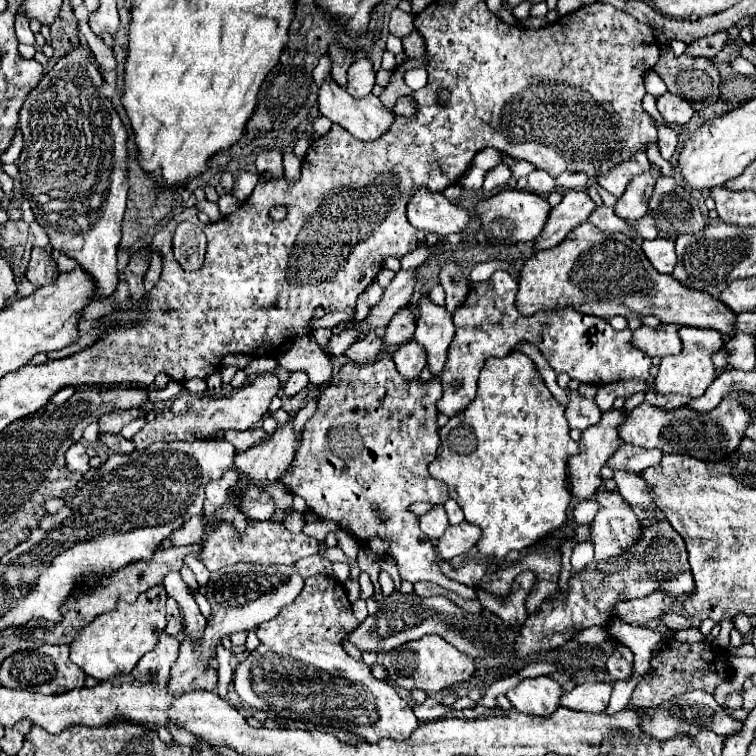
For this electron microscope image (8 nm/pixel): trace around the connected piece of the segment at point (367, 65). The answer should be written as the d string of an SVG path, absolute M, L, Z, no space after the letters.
M360 58L348 68L348 86L346 86L346 90L354 98L362 98L362 96L370 94L374 84L376 84L376 72L372 70L372 62L368 58Z

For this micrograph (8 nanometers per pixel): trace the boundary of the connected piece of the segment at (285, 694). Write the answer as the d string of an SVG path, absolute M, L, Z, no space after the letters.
M326 574L308 578L300 596L296 596L288 608L282 608L276 618L258 626L256 634L260 638L260 646L252 650L234 672L234 686L238 696L244 704L270 714L270 718L294 718L312 724L336 726L354 732L368 742L382 738L406 740L418 726L418 718L414 716L412 706L398 696L394 686L376 680L364 662L356 662L342 648L342 638L356 626L358 620L352 614L352 606L342 582Z

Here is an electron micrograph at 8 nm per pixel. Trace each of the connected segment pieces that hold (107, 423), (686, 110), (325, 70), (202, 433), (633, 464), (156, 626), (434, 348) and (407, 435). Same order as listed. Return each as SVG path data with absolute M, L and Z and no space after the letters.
M132 408L132 410L116 410L116 412L110 412L110 414L104 414L100 418L100 432L118 434L124 424L128 424L132 420L138 420L140 416L146 416L146 410Z
M670 92L660 96L656 100L656 106L658 106L662 118L670 124L686 124L694 116L694 108L690 106L690 102L684 100L682 96L676 96Z
M326 52L322 58L320 58L320 62L318 62L318 66L314 68L314 82L320 86L322 82L324 82L324 78L330 74L330 66L332 66L332 60L330 60L330 54Z
M274 372L260 374L254 378L252 384L240 388L230 398L208 398L190 394L182 390L180 396L174 400L172 408L158 412L156 418L146 424L134 438L136 450L144 450L154 442L174 442L174 440L196 440L196 438L212 438L216 430L248 430L254 428L262 416L268 412L270 400L280 392L280 380Z
M622 444L614 456L610 458L610 468L612 470L630 470L630 472L644 472L650 466L658 466L662 460L660 450L644 450L636 448L630 444Z
M156 584L148 592L142 592L132 604L118 600L112 612L100 614L88 622L88 626L80 628L80 634L76 634L76 640L70 644L70 660L78 664L88 676L98 680L132 672L140 656L156 646L156 640L166 628L166 598L164 586Z
M422 296L418 302L418 320L416 320L416 334L414 338L426 348L428 366L432 374L438 378L444 362L446 352L454 336L452 316L444 306L436 306L428 296Z
M392 358L354 368L350 366L348 370L342 368L340 374L336 374L322 392L316 414L304 426L302 444L294 456L294 462L278 482L284 484L294 496L304 498L306 506L320 520L334 522L336 526L352 534L360 546L366 546L376 556L390 556L396 562L402 580L408 580L412 584L420 580L436 582L448 590L454 590L466 600L478 600L474 588L444 576L436 560L436 546L428 536L424 536L418 526L418 516L408 508L414 502L444 504L448 500L446 484L432 478L428 472L428 464L436 458L436 450L440 444L436 424L436 400L440 396L440 380L404 380L404 376L396 372L396 364L392 364Z

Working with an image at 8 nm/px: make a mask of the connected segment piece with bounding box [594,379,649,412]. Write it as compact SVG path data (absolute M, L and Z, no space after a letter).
M636 379L618 381L600 386L594 400L596 400L598 408L602 412L606 412L606 410L612 408L616 398L623 397L626 399L636 392L647 393L649 390L646 384Z

